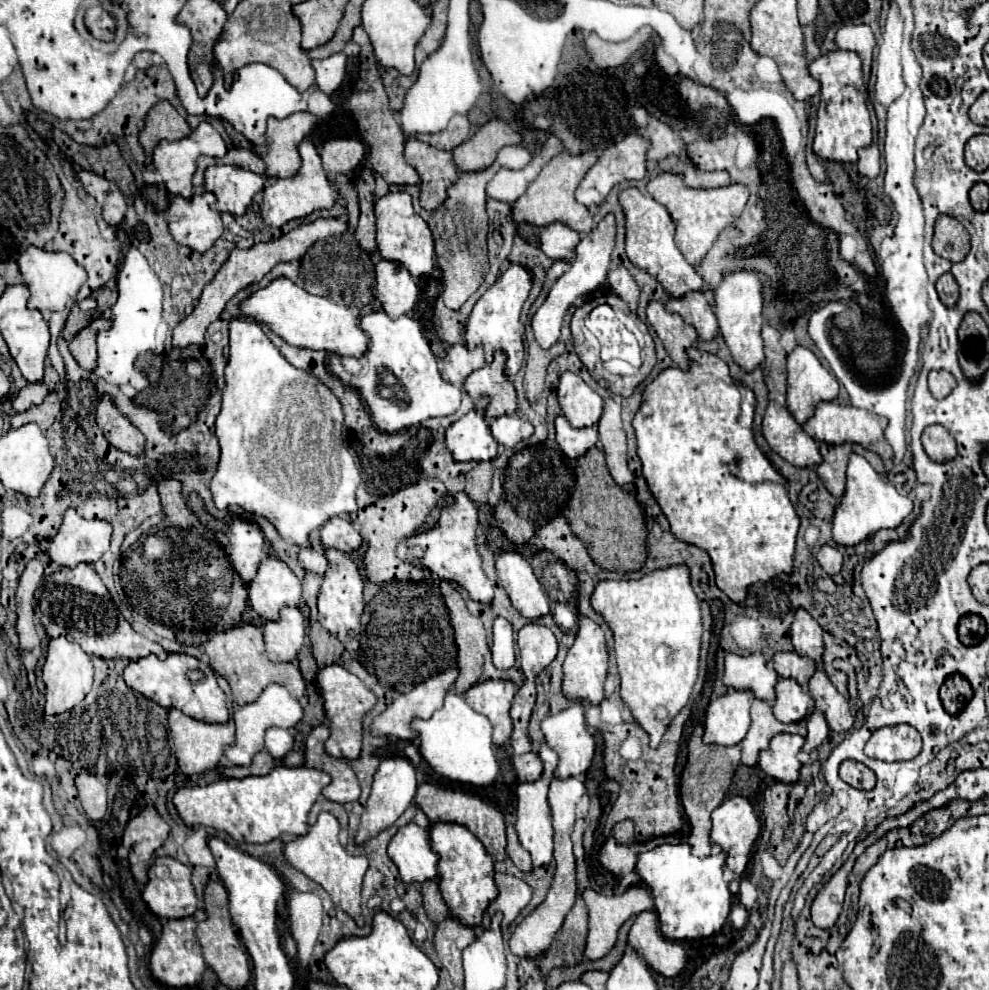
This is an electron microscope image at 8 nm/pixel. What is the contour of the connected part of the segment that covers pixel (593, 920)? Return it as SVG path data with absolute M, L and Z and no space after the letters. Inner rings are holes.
M629 887L625 893L621 895L599 895L595 893L593 889L587 889L583 893L583 899L589 907L589 937L587 937L587 949L585 949L585 955L589 959L601 959L605 957L615 941L617 941L617 931L619 927L631 917L631 915L637 915L641 911L649 911L653 909L653 895L647 887Z

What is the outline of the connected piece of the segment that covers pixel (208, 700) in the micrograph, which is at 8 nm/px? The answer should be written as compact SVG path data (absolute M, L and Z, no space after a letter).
M169 653L167 659L157 659L155 655L131 661L125 667L125 683L149 697L151 701L159 703L165 709L181 709L191 717L201 717L201 721L227 721L227 703L225 693L217 685L215 673L209 665L203 665L199 659L185 655L185 653Z

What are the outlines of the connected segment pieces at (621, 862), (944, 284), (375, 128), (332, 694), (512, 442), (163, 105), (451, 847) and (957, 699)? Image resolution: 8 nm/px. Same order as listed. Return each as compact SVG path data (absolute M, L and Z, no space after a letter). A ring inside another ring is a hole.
M673 835L673 837L657 837L645 845L641 843L633 843L633 845L617 845L613 837L607 839L607 843L603 845L601 849L601 855L599 855L599 861L601 865L615 873L615 875L625 875L625 873L631 873L635 871L635 865L637 865L637 855L639 853L645 853L645 851L651 851L663 843L681 843L681 835Z
M945 273L939 277L937 281L937 293L939 293L939 299L945 307L955 307L957 305L957 299L959 299L959 287L953 279L953 275Z
M357 27L353 31L353 41L361 47L361 53L359 53L361 67L359 67L359 79L355 83L353 95L349 99L349 109L351 109L353 117L361 117L361 139L363 139L365 145L369 145L369 163L371 163L373 171L379 173L387 183L421 185L421 177L417 175L417 171L403 157L405 137L403 137L401 127L393 119L393 111L389 111L387 93L383 89L383 83L381 83L381 75L379 75L379 69L377 69L377 59L375 59L373 47L369 45L371 41L369 41L367 31L363 27Z
M329 665L321 669L317 675L317 685L325 701L325 715L329 719L329 729L331 729L331 737L325 743L325 751L331 757L349 761L357 759L361 755L361 745L363 745L363 717L375 707L377 697L353 673L349 673L341 665Z
M503 415L489 421L489 429L497 443L505 447L515 447L519 441L527 439L533 433L533 425L527 419L517 415Z
M161 101L149 109L149 113L145 117L145 129L141 131L139 141L149 157L161 139L175 141L175 139L187 137L189 133L191 133L191 127L177 113L177 109L169 101Z
M435 823L431 825L431 845L439 859L439 889L443 899L455 919L465 927L481 925L483 913L493 899L497 899L497 885L493 879L493 859L481 845L481 841L471 835L463 825L457 823Z
M961 675L947 677L947 681L941 687L941 703L949 715L959 715L967 707L971 697L973 689L969 681L965 681Z

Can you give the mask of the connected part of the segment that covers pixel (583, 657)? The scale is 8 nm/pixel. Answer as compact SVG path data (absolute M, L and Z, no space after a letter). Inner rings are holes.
M579 619L579 633L575 637L573 647L569 649L565 663L563 663L563 695L571 701L589 701L591 705L599 705L603 701L603 685L607 679L607 663L609 663L609 653L607 653L607 643L603 637L601 627L587 619Z

